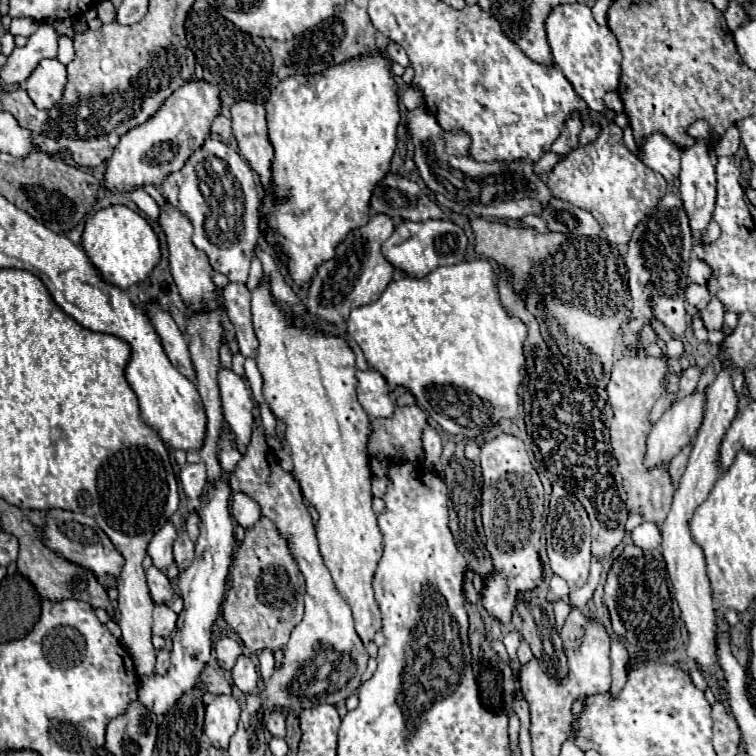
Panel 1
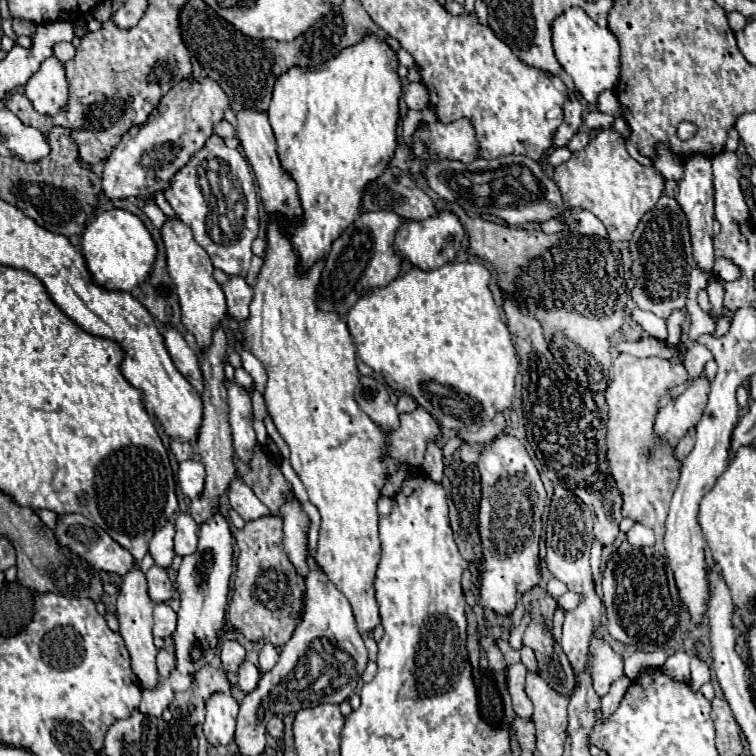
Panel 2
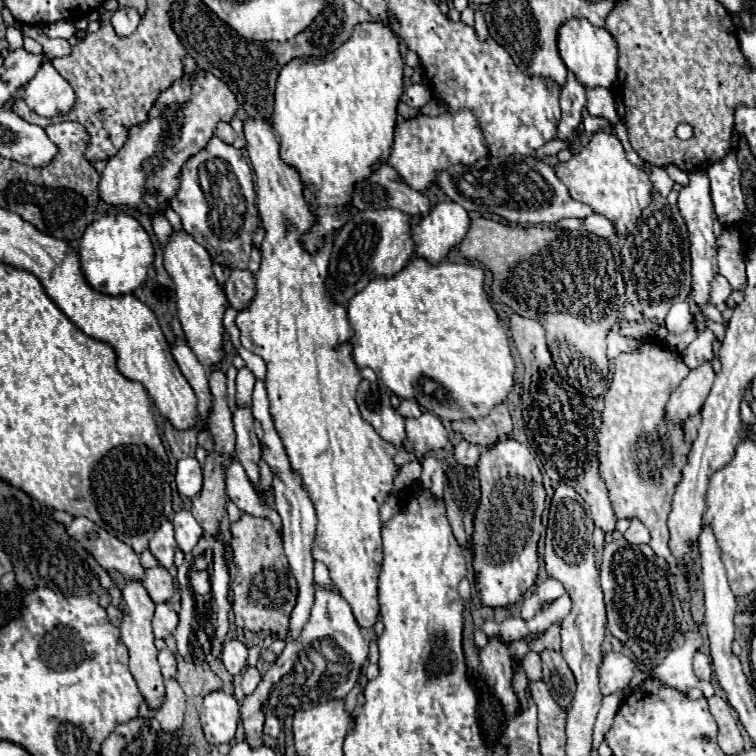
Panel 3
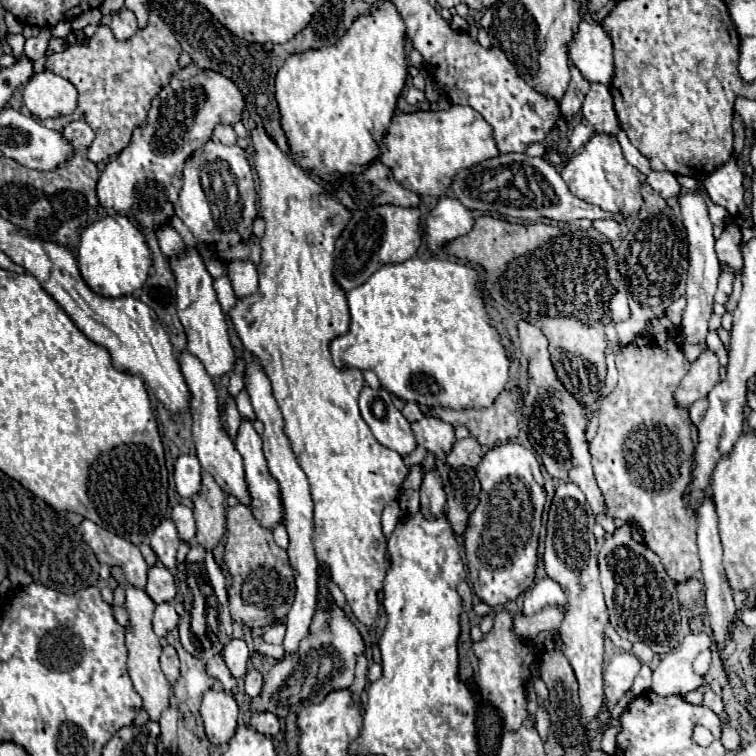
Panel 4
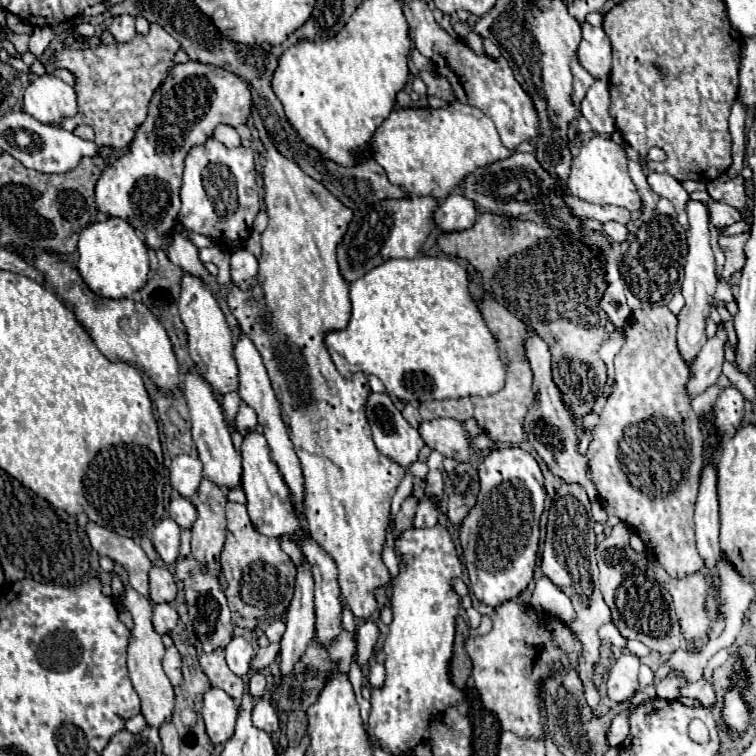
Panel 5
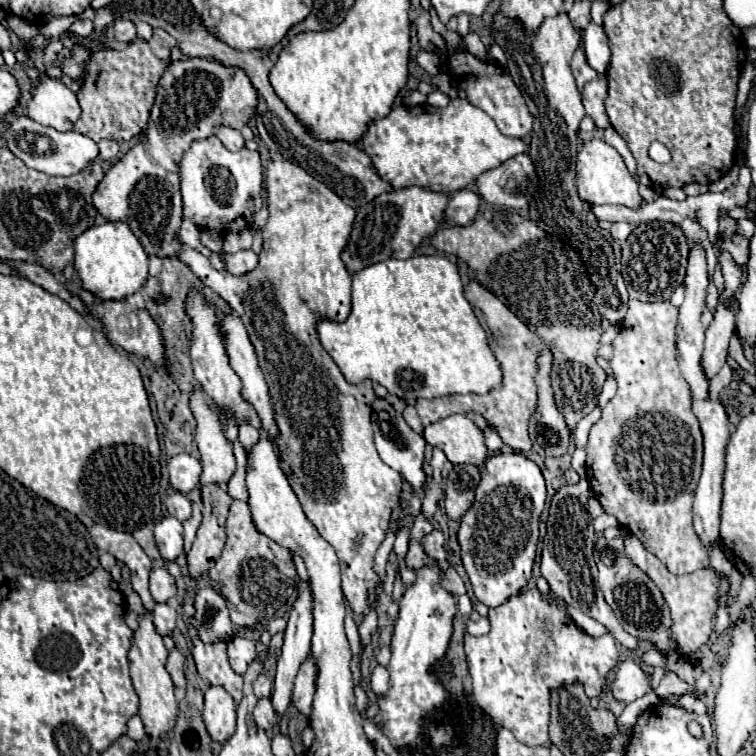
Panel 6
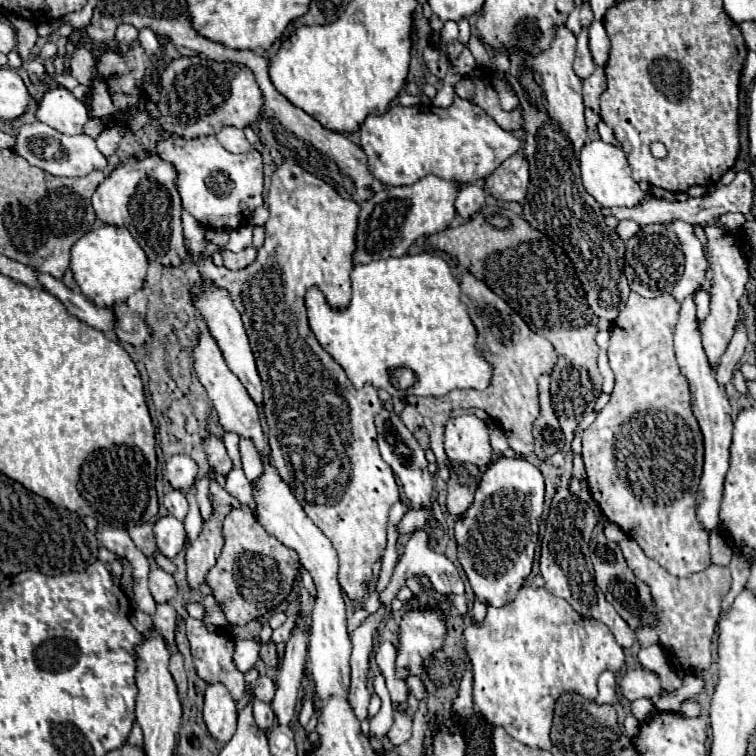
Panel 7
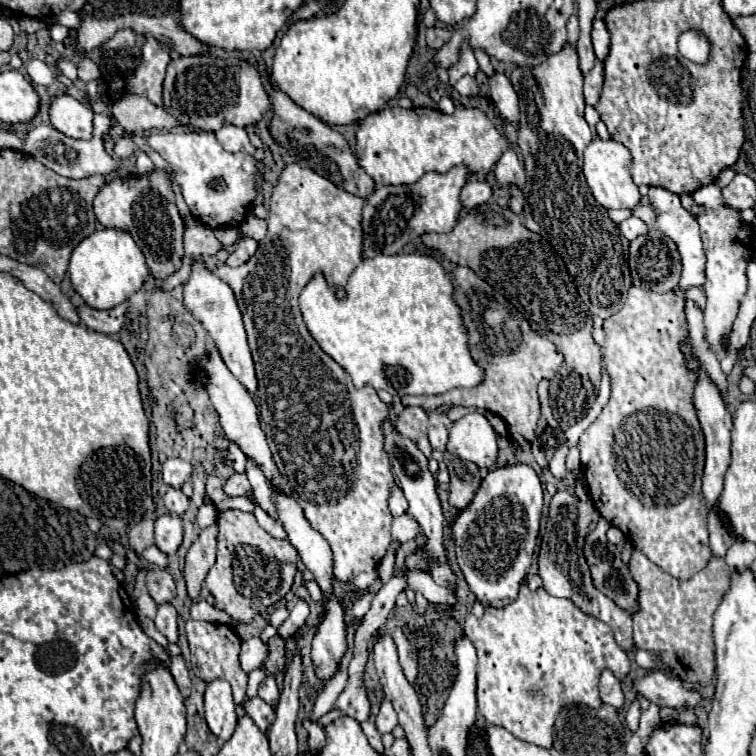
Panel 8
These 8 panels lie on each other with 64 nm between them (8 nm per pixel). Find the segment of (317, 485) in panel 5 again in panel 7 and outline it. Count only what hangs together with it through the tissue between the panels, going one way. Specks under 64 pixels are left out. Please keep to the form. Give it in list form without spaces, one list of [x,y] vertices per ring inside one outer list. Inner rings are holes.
[[[282,164],[272,174],[268,192],[270,218],[266,226],[266,240],[258,250],[252,266],[244,270],[228,270],[214,266],[210,258],[196,260],[202,278],[214,280],[216,286],[226,288],[242,314],[250,346],[254,350],[256,368],[264,386],[264,418],[268,422],[268,442],[272,450],[272,464],[280,478],[290,486],[296,500],[302,504],[308,518],[322,530],[338,552],[338,582],[350,600],[362,602],[372,580],[372,564],[382,558],[386,548],[388,510],[398,500],[398,484],[392,468],[382,460],[376,446],[374,418],[382,410],[382,400],[372,384],[356,390],[348,382],[346,372],[314,338],[304,306],[308,288],[318,286],[328,302],[344,308],[350,302],[350,272],[354,268],[352,250],[356,250],[356,226],[360,204],[342,198],[330,184],[308,174],[296,164]]]

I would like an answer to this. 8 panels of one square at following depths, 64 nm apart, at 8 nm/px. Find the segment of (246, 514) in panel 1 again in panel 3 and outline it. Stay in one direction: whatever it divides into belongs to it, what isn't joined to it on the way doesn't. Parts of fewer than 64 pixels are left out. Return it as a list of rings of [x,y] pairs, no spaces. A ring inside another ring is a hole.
[[[232,458],[232,462],[228,462],[228,466],[224,466],[224,472],[226,472],[226,494],[228,494],[228,498],[234,500],[242,512],[272,520],[272,524],[282,532],[280,516],[276,514],[276,510],[266,506],[262,502],[262,498],[256,494],[256,490],[250,484],[240,460]]]

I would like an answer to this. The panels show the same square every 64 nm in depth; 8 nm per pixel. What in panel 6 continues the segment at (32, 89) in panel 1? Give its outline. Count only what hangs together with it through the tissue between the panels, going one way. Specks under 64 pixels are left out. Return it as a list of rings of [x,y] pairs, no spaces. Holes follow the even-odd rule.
[[[44,78],[34,90],[28,102],[28,116],[42,126],[52,126],[58,132],[68,132],[80,118],[82,110],[76,94],[60,80]]]

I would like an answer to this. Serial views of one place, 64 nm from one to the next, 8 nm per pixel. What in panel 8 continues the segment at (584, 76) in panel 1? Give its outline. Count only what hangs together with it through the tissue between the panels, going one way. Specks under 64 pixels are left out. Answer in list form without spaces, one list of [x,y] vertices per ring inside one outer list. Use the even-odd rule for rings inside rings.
[[[594,20],[592,26],[592,44],[598,60],[606,60],[608,48],[610,48],[610,34],[606,30],[606,24],[602,20]]]

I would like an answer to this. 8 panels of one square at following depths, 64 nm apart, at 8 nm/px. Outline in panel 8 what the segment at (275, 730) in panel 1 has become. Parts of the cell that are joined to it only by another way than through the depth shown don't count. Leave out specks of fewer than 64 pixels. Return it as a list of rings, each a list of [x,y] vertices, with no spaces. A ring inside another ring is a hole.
[[[258,696],[246,700],[246,702],[244,702],[244,710],[246,710],[246,714],[254,720],[254,724],[256,724],[262,732],[266,732],[266,730],[270,728],[270,724],[274,722],[274,718],[276,718],[274,708],[272,708],[270,704],[266,704],[266,702],[264,702],[262,698],[258,698]]]

